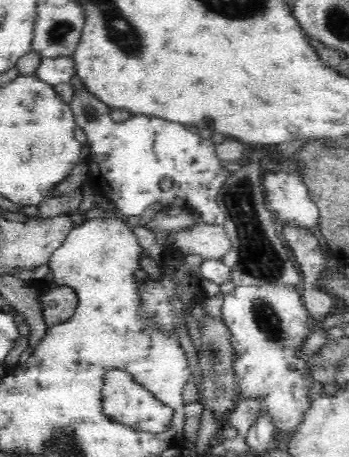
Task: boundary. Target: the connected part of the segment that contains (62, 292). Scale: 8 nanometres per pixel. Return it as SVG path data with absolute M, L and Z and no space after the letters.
M59 286L55 289L45 288L42 296L43 319L48 327L66 322L77 308L76 291L69 286Z

